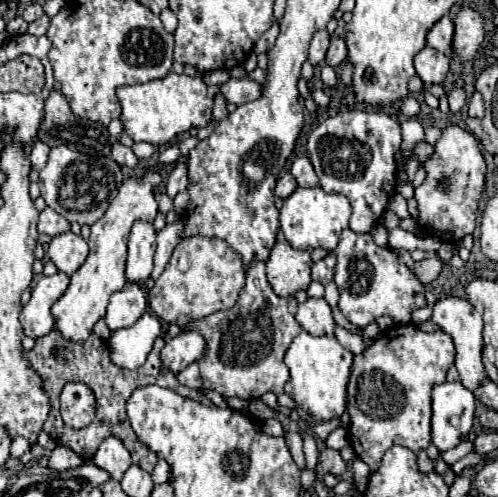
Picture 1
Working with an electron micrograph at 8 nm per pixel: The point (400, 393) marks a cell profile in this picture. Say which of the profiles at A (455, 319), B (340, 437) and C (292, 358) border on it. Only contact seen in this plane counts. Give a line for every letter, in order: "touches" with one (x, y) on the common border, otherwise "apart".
A: touches (452, 342)
B: touches (348, 436)
C: touches (347, 382)

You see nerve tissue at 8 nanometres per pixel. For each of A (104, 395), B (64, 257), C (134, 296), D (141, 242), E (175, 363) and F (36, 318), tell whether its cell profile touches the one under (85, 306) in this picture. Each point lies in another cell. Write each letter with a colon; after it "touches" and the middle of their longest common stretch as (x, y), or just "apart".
A: touches (71, 340)
B: touches (85, 260)
C: touches (109, 298)
D: touches (127, 243)
E: apart
F: touches (56, 301)

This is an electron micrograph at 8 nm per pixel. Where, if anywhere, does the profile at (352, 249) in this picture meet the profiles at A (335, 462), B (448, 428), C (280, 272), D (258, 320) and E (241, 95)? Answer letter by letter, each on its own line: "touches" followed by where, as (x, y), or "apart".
A: apart
B: apart
C: apart
D: apart
E: apart

